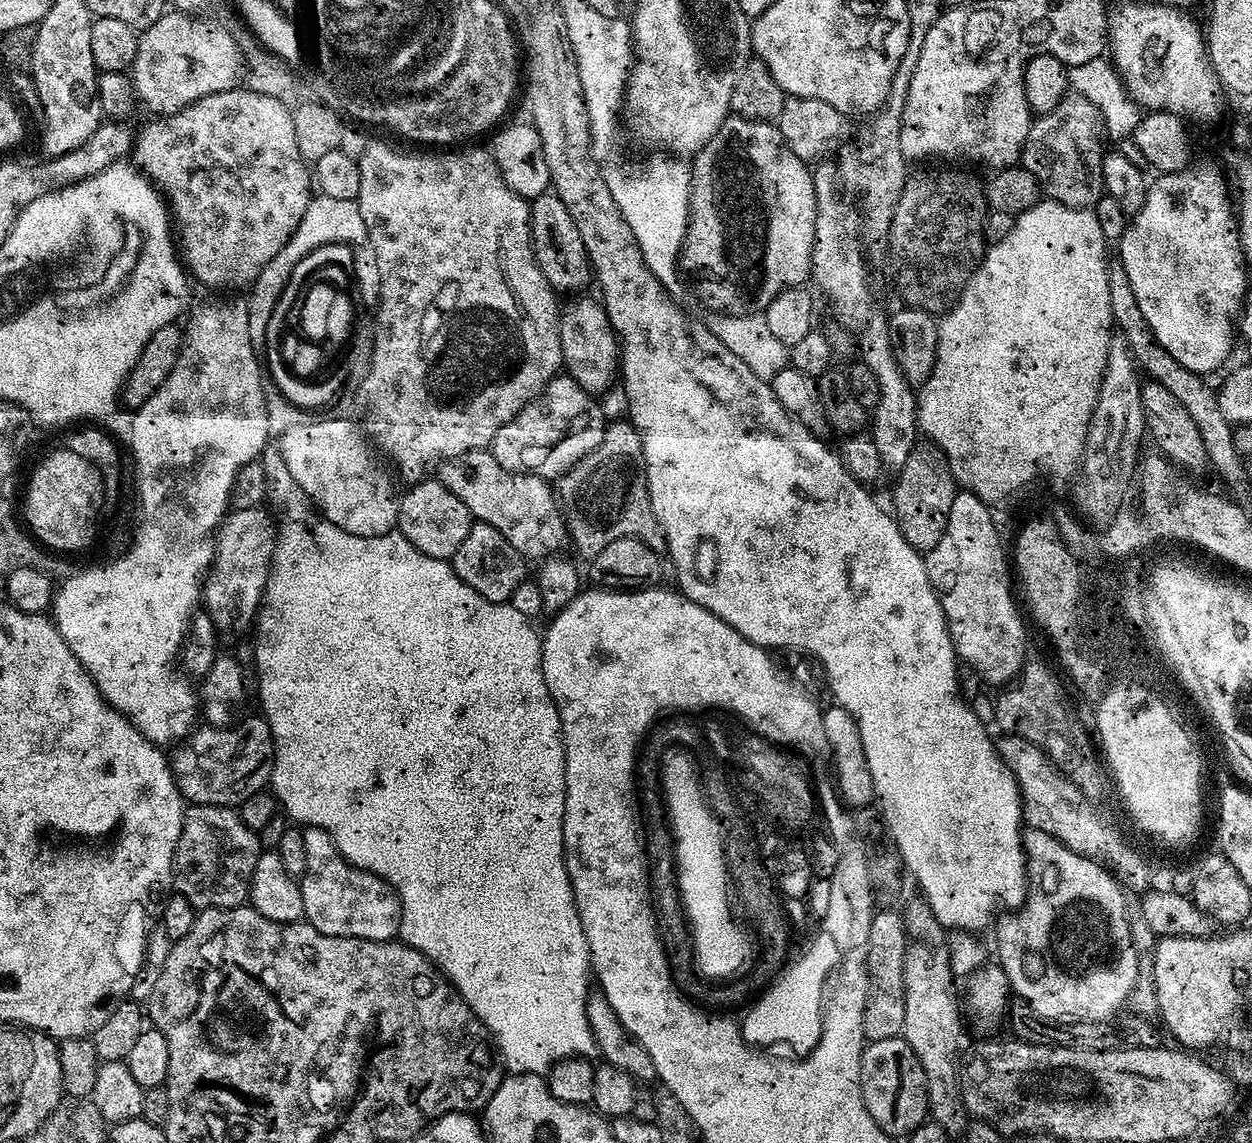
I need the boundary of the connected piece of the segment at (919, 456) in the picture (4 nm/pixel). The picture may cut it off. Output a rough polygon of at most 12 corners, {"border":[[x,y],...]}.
{"border":[[917,442],[895,480],[914,551],[942,542],[958,491],[946,454]]}

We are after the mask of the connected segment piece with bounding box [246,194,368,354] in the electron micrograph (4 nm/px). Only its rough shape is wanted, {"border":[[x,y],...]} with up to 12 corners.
{"border":[[313,195],[302,222],[246,296],[250,342],[265,351],[264,312],[302,258],[367,241],[357,201]]}

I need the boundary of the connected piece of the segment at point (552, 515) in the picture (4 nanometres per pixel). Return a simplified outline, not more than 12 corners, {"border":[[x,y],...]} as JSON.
{"border":[[488,450],[439,472],[473,521],[525,561],[569,543],[553,485]]}

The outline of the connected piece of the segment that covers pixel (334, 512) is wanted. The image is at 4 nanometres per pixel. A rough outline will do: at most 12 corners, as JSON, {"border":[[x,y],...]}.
{"border":[[298,420],[276,448],[331,524],[396,528],[361,425]]}

